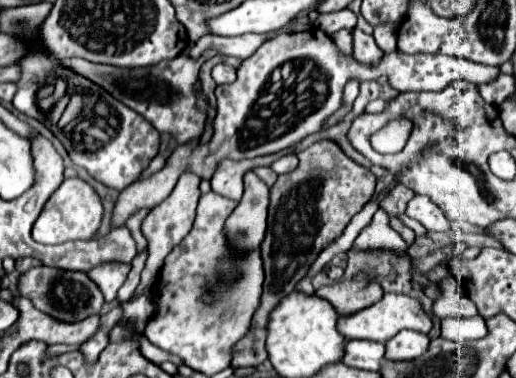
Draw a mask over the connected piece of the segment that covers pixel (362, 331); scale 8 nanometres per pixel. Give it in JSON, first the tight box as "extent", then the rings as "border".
{"extent":[339,293,433,343],"border":[[[385,293],[381,303],[367,307],[361,311],[361,315],[349,315],[349,319],[339,317],[339,331],[345,335],[345,339],[369,339],[369,341],[379,341],[387,343],[391,337],[395,337],[401,329],[413,329],[421,333],[429,333],[433,329],[431,317],[421,309],[421,303],[415,301],[409,295],[397,295],[397,293]]]}

